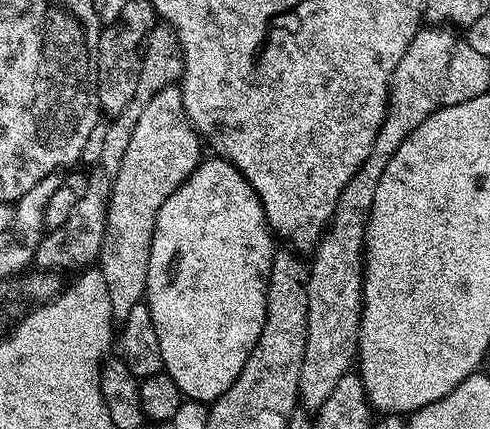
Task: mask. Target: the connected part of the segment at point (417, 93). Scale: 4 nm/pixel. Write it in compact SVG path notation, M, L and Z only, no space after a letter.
M422 26L411 38L411 46L407 46L403 58L399 58L399 66L395 66L395 74L389 83L389 105L385 111L383 124L379 126L379 134L375 138L375 146L371 146L371 154L363 166L343 186L339 194L339 202L335 202L333 216L329 220L329 226L321 235L321 241L311 253L309 270L309 289L307 290L307 346L303 354L303 366L299 374L299 400L306 409L316 410L327 402L331 390L335 390L339 378L343 378L354 367L357 358L357 339L359 338L359 326L361 325L361 303L363 302L363 257L365 255L365 227L371 214L371 206L375 202L375 186L379 186L379 178L383 178L383 170L387 170L387 162L403 146L403 142L420 126L427 122L432 112L442 107L445 94L445 79L447 78L447 66L451 66L451 54L455 47L455 39L448 27L445 26Z

